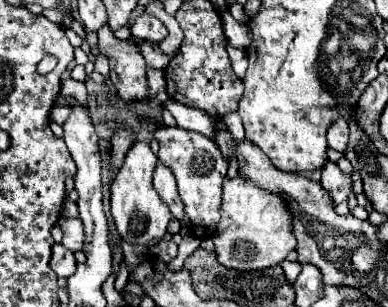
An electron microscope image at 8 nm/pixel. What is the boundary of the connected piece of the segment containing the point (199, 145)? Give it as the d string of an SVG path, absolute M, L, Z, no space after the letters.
M159 128L155 130L155 138L159 140L159 160L169 166L175 174L177 186L179 186L179 196L185 206L185 216L189 218L191 232L195 238L211 238L217 222L219 222L219 208L221 208L221 184L223 178L227 176L227 160L223 160L217 144L213 144L211 138L189 132L183 128Z

